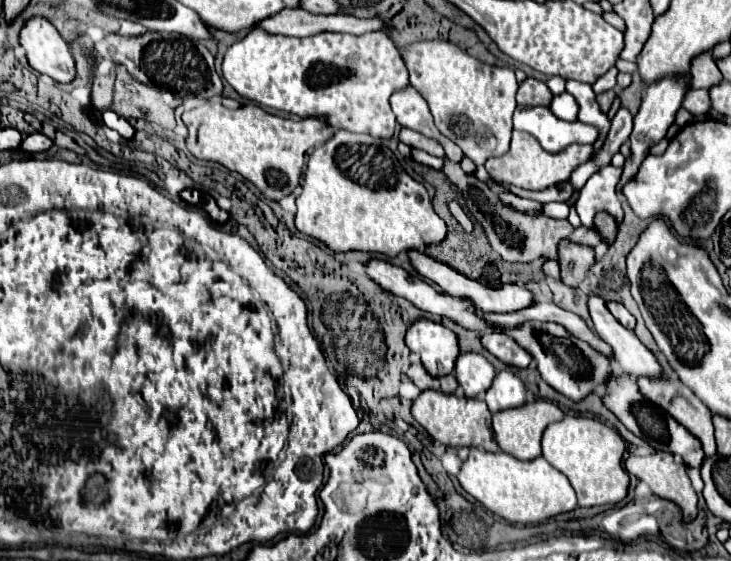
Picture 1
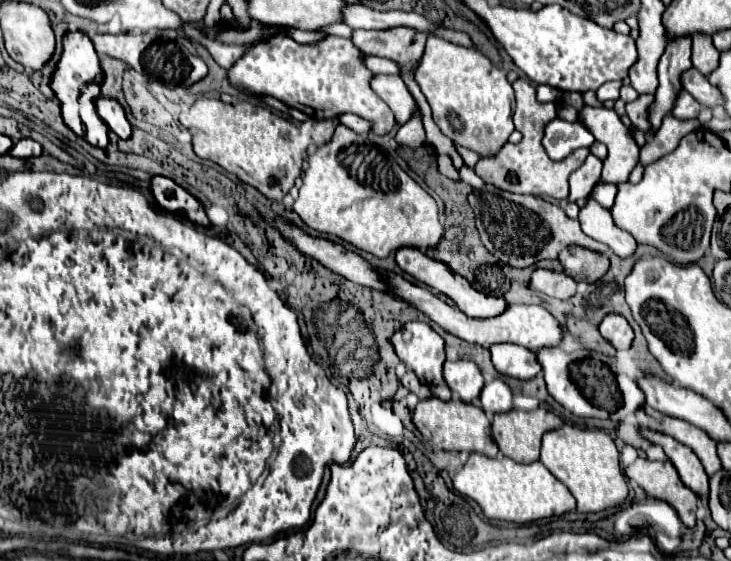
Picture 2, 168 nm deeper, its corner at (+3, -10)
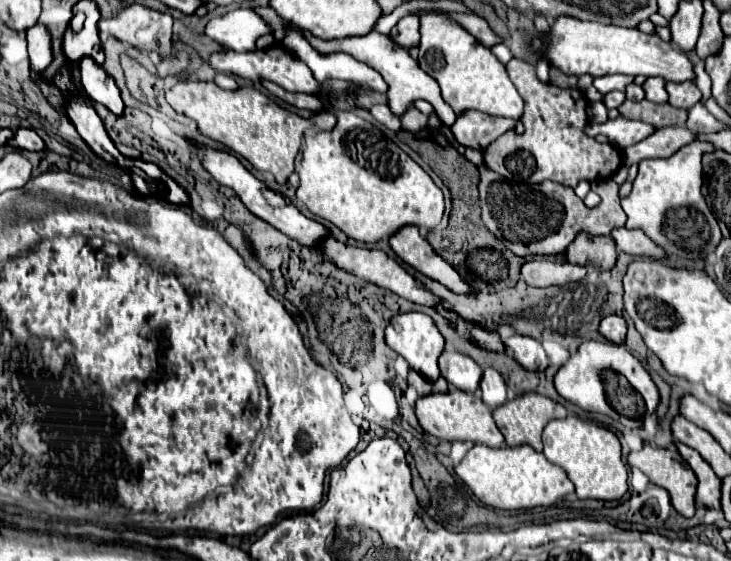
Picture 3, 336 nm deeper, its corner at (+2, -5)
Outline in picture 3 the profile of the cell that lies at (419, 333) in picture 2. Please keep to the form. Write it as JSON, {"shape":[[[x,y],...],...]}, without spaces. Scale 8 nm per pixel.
{"shape":[[[401,313],[395,315],[387,329],[385,329],[385,343],[399,353],[409,365],[411,369],[415,369],[417,373],[425,375],[429,381],[437,381],[439,379],[439,367],[437,367],[437,359],[443,353],[443,335],[439,333],[439,329],[435,327],[433,319],[425,313]]]}

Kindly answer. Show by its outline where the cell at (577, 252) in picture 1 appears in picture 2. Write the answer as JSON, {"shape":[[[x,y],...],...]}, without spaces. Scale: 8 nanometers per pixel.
{"shape":[[[578,246],[568,248],[568,252],[582,262],[580,274],[582,274],[582,280],[586,280],[586,282],[596,282],[600,276],[606,274],[606,270],[610,266],[606,254],[598,254],[598,252],[586,250],[586,248],[578,248]]]}

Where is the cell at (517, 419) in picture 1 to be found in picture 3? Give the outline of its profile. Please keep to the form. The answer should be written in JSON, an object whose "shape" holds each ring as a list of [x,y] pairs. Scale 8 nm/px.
{"shape":[[[523,393],[519,397],[515,397],[513,401],[507,401],[505,405],[499,405],[497,409],[493,409],[493,419],[499,427],[499,431],[503,433],[505,441],[509,447],[515,445],[531,445],[535,451],[541,451],[541,433],[543,427],[551,421],[551,419],[563,419],[567,415],[565,407],[551,401],[549,397],[543,397],[539,393]]]}

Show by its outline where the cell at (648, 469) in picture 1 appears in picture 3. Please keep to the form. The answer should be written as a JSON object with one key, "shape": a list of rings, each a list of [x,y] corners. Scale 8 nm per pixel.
{"shape":[[[643,445],[641,451],[631,451],[627,455],[627,463],[641,469],[651,479],[651,483],[665,487],[677,513],[683,517],[693,517],[697,477],[677,451]]]}

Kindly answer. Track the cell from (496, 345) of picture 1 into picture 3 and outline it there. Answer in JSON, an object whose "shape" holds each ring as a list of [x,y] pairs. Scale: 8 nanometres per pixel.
{"shape":[[[511,335],[503,339],[505,347],[511,349],[515,353],[515,359],[529,371],[543,371],[549,365],[547,353],[543,349],[543,345],[533,339],[533,337],[525,337],[525,335]]]}

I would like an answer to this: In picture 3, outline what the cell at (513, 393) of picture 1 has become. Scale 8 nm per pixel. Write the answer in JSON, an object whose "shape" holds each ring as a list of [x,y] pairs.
{"shape":[[[487,367],[483,371],[483,377],[481,377],[481,391],[483,391],[483,401],[489,409],[495,409],[499,405],[503,405],[507,401],[505,397],[505,381],[501,377],[499,371]]]}

